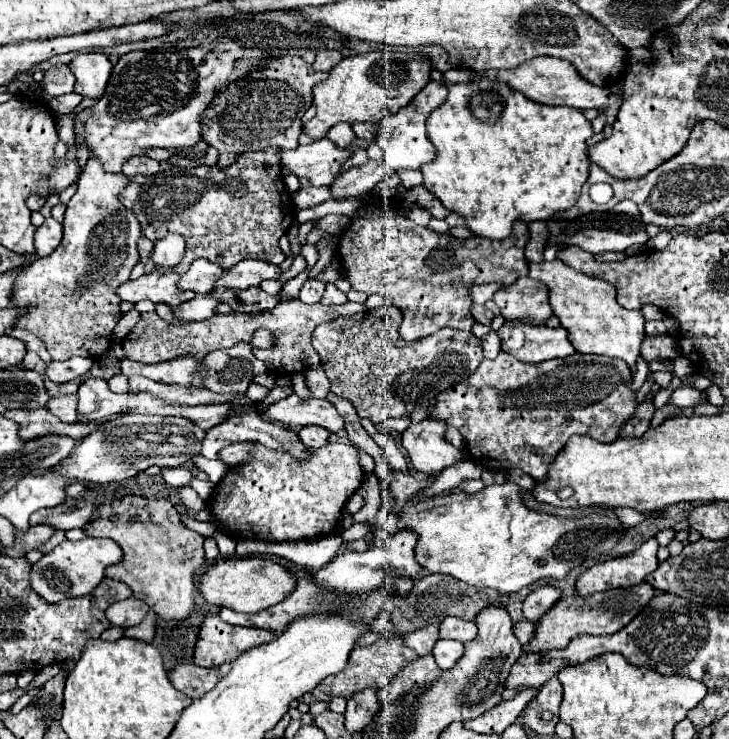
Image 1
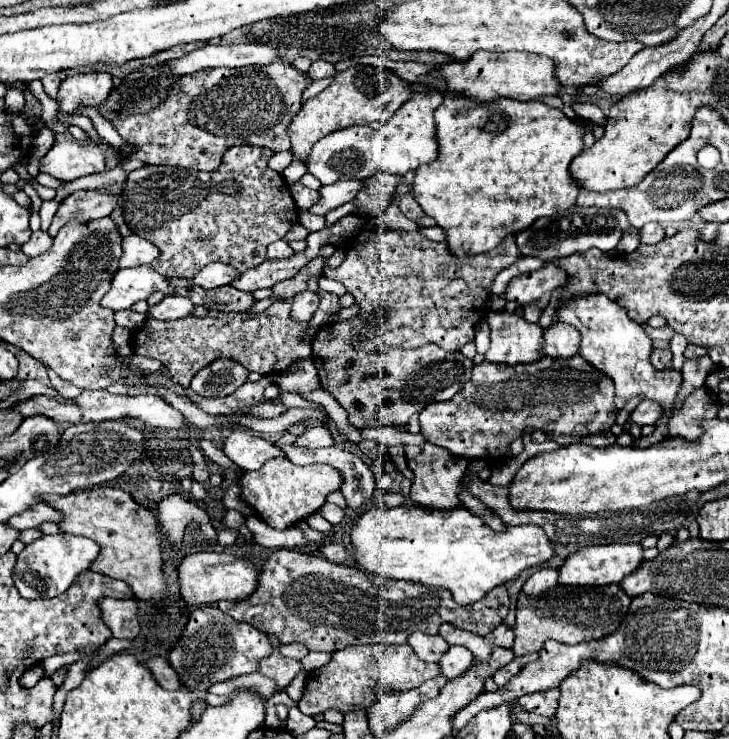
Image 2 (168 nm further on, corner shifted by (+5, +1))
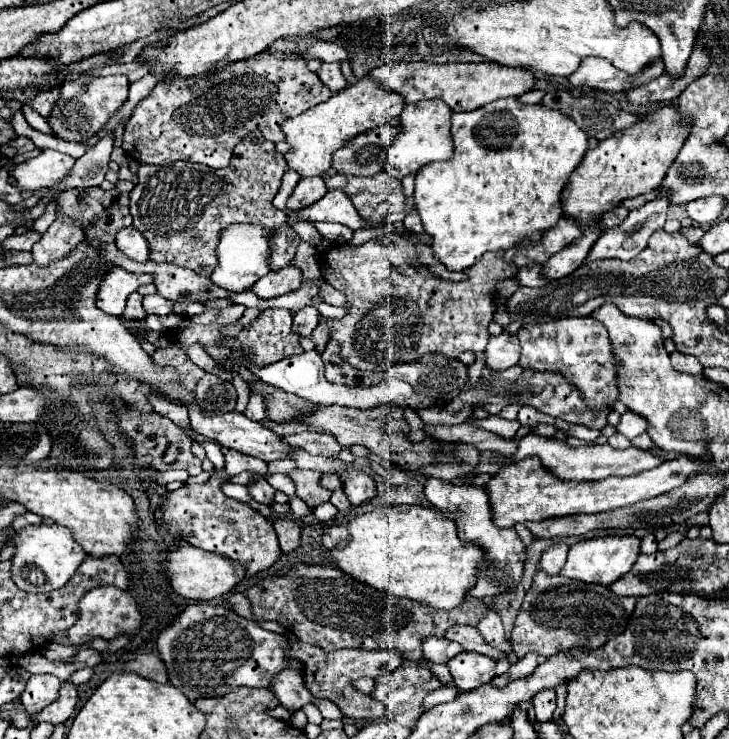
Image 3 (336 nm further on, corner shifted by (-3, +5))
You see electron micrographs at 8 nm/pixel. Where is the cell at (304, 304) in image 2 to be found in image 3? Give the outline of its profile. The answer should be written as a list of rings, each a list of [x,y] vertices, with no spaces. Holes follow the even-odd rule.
[[[306,304],[304,308],[300,308],[294,314],[294,326],[292,326],[292,330],[298,336],[310,336],[314,332],[318,320],[320,320],[320,312],[316,310],[316,306],[314,304]]]

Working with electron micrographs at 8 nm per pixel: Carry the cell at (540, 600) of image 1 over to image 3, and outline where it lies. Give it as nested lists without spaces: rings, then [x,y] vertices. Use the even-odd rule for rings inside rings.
[[[560,544],[560,546],[550,546],[544,554],[542,554],[542,560],[540,560],[540,570],[544,574],[550,574],[550,576],[558,576],[564,562],[566,562],[566,554],[568,554],[568,546]]]

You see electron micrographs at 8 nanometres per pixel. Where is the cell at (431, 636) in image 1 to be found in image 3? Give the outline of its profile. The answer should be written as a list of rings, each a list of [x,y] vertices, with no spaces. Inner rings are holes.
[[[430,636],[422,640],[422,650],[424,650],[424,658],[428,658],[430,662],[446,664],[450,658],[462,652],[462,646],[458,646],[456,642],[450,642],[448,638]]]

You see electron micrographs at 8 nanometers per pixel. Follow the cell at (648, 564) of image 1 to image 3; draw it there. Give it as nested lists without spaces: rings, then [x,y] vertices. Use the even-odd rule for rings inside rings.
[[[606,536],[606,538],[582,540],[582,542],[570,546],[568,560],[566,560],[560,574],[566,578],[582,580],[582,582],[610,586],[618,578],[622,578],[624,574],[628,574],[632,570],[638,556],[640,556],[640,540],[636,536]]]

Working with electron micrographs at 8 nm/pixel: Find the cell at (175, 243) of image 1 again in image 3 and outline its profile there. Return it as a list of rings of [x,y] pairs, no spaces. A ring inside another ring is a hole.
[[[132,226],[124,228],[116,234],[116,246],[124,256],[128,256],[134,262],[148,262],[150,260],[150,248],[148,248],[144,234]]]

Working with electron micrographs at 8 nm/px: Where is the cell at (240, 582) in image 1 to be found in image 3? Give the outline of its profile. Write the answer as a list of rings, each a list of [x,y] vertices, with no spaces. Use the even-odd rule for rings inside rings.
[[[180,544],[176,546],[168,556],[166,556],[168,564],[166,564],[166,572],[170,576],[172,588],[190,600],[216,600],[220,596],[226,596],[228,592],[232,592],[238,582],[244,580],[246,576],[246,566],[242,566],[240,562],[234,562],[230,558],[224,558],[220,554],[212,554],[200,548],[194,548],[190,544]]]

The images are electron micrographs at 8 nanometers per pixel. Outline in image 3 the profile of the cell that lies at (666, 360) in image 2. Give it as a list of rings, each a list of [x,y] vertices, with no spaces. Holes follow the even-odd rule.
[[[672,352],[670,354],[670,360],[672,360],[672,366],[678,370],[678,372],[686,372],[686,374],[702,374],[702,364],[696,360],[696,358],[692,358],[692,356],[686,356],[686,354],[682,354],[682,352]]]

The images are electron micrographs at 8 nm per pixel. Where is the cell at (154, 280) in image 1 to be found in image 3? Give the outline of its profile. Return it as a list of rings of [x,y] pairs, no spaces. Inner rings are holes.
[[[112,266],[112,270],[102,280],[96,304],[100,310],[108,314],[122,316],[128,294],[136,292],[142,284],[150,284],[150,282],[152,282],[150,274],[132,274],[122,270],[120,266]]]

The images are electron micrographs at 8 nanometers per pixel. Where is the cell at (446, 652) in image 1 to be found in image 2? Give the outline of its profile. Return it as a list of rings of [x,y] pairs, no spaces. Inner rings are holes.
[[[450,646],[450,650],[442,656],[440,668],[442,668],[442,674],[448,680],[452,680],[452,678],[468,672],[474,664],[476,664],[476,658],[474,658],[474,654],[470,654],[470,650],[466,650],[462,646]]]

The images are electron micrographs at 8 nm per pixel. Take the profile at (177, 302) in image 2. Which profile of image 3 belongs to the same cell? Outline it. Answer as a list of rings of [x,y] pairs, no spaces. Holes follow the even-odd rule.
[[[152,294],[152,296],[144,296],[144,310],[146,314],[160,314],[160,316],[166,316],[172,312],[174,308],[174,302],[162,298],[160,294]]]

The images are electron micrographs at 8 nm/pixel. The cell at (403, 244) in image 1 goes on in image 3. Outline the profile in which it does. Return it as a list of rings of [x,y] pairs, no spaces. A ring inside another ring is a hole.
[[[390,234],[390,240],[394,242],[394,246],[382,244],[380,238],[370,240],[362,246],[336,246],[328,250],[320,260],[322,278],[334,288],[342,290],[348,300],[348,314],[342,320],[330,320],[330,336],[342,344],[340,356],[358,370],[384,372],[396,362],[410,362],[426,352],[440,352],[448,358],[456,358],[460,352],[466,350],[486,350],[486,342],[490,338],[488,324],[492,322],[496,310],[496,284],[500,280],[514,278],[518,272],[514,270],[514,266],[510,266],[510,262],[504,260],[504,250],[500,250],[498,254],[486,254],[482,262],[474,264],[472,270],[468,270],[466,286],[460,286],[456,282],[434,276],[428,266],[418,262],[414,240],[430,246],[430,238],[426,238],[426,234]]]

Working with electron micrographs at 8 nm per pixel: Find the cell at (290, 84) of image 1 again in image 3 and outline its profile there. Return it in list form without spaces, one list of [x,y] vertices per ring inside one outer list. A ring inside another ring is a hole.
[[[262,52],[248,60],[232,62],[230,66],[224,66],[222,70],[208,72],[202,76],[174,76],[166,78],[156,84],[152,94],[144,98],[130,120],[124,126],[124,142],[122,148],[142,164],[158,164],[166,166],[176,160],[188,160],[188,162],[200,162],[210,168],[226,168],[232,156],[234,146],[252,130],[260,130],[262,136],[274,144],[284,142],[282,134],[282,122],[286,118],[298,116],[306,112],[308,108],[326,102],[332,96],[332,92],[320,82],[320,78],[306,68],[304,58],[300,56],[288,56],[278,58],[274,52]]]

